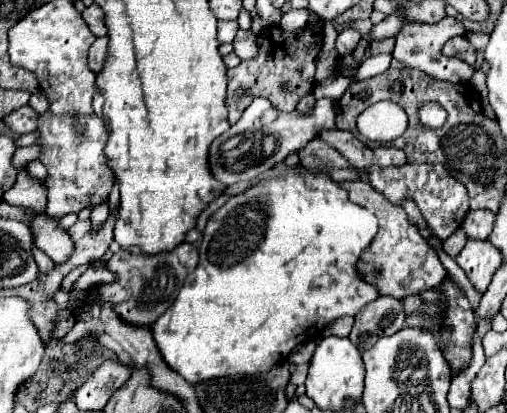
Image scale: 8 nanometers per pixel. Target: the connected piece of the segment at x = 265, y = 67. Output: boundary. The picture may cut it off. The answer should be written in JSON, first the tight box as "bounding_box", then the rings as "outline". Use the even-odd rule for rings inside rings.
{"bounding_box":[227,27,323,125],"outline":[[[275,27],[275,45],[271,43],[271,53],[265,55],[261,49],[261,55],[251,61],[243,61],[239,67],[227,71],[229,89],[227,89],[227,107],[229,107],[229,121],[231,125],[239,121],[243,111],[249,107],[249,103],[255,97],[269,99],[279,111],[293,111],[301,97],[305,97],[315,83],[315,61],[321,51],[321,37],[323,29],[319,27],[305,27],[299,31],[283,31],[281,27]],[[285,87],[285,91],[283,91]],[[237,89],[243,89],[245,93],[237,97]],[[291,93],[291,95],[289,95]]]}

